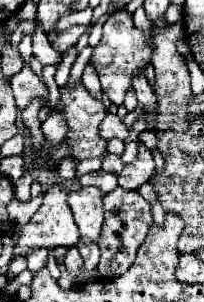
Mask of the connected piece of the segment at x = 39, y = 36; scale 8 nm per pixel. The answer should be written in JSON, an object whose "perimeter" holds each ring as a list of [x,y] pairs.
{"perimeter":[[[36,26],[36,32],[32,36],[32,50],[34,50],[34,58],[42,66],[61,62],[61,54],[52,48],[52,44],[49,43],[47,34],[42,30],[41,26]]]}

